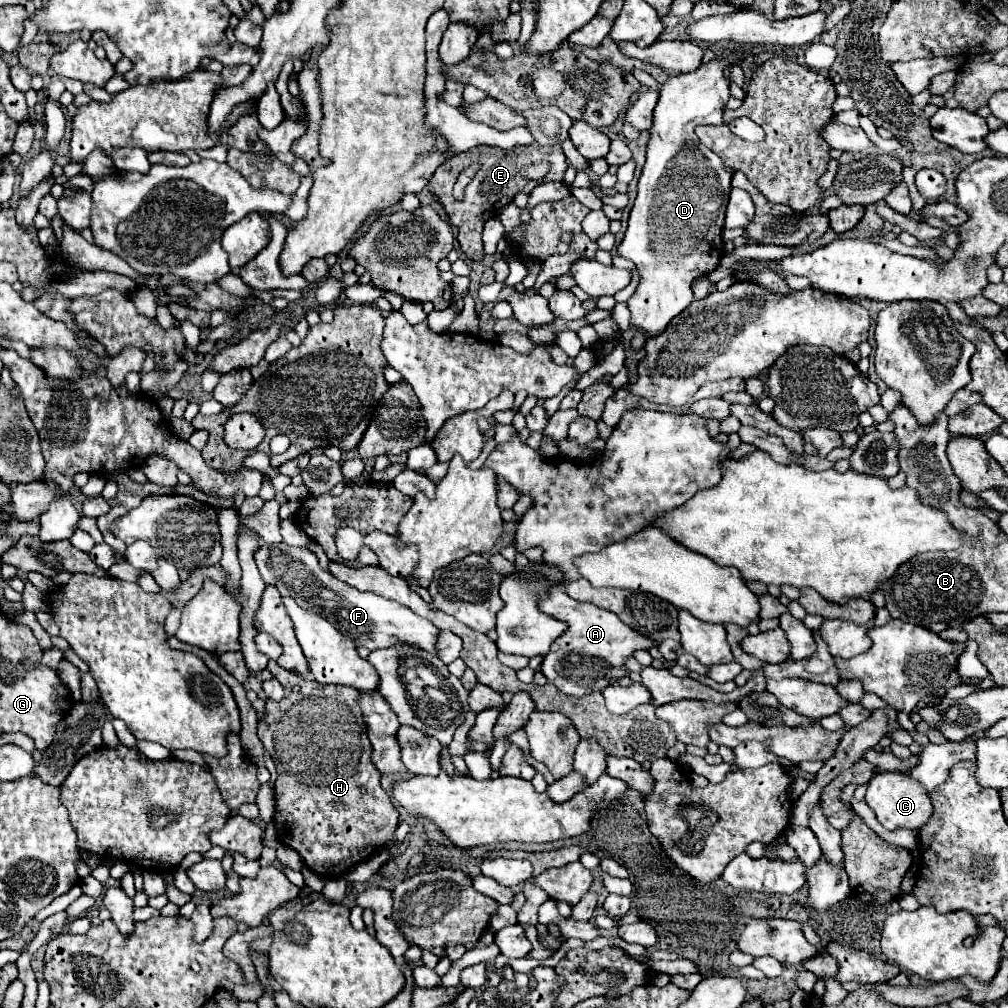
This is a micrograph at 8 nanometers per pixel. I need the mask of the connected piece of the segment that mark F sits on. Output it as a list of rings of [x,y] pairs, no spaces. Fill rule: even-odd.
[[[264,543],[256,555],[254,555],[260,575],[268,585],[274,585],[280,595],[290,595],[302,605],[304,609],[310,609],[312,613],[318,613],[320,617],[326,617],[326,621],[334,623],[334,627],[350,637],[356,647],[366,647],[370,651],[390,647],[396,643],[410,643],[418,645],[420,649],[426,649],[430,653],[436,653],[434,641],[438,635],[438,629],[426,621],[424,617],[412,613],[410,609],[384,599],[374,593],[358,591],[340,579],[332,577],[328,571],[324,571],[318,565],[318,557],[306,549],[306,547],[290,547],[286,543]]]

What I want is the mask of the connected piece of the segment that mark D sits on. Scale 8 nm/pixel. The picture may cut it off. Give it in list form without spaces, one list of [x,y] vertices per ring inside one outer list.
[[[726,51],[724,57],[712,59],[710,63],[700,65],[692,73],[680,73],[676,77],[670,77],[668,83],[664,83],[660,89],[660,99],[654,109],[654,123],[648,131],[650,139],[646,145],[646,165],[638,181],[638,197],[628,219],[624,241],[618,245],[618,253],[630,259],[640,273],[638,289],[626,303],[632,313],[630,325],[642,329],[648,337],[662,333],[664,327],[692,303],[694,297],[690,293],[690,281],[694,281],[694,277],[704,277],[708,271],[712,271],[718,265],[720,255],[724,253],[720,233],[724,225],[724,211],[728,205],[732,173],[726,171],[722,159],[714,151],[700,143],[694,129],[699,125],[722,124],[722,113],[730,99],[730,81],[726,79],[724,71],[738,63],[738,59],[740,55]]]

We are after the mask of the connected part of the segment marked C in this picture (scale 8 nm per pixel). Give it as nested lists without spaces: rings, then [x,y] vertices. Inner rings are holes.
[[[878,773],[870,779],[868,791],[866,791],[866,803],[876,813],[876,819],[880,825],[888,831],[894,831],[898,827],[908,829],[920,829],[922,823],[926,823],[926,817],[930,817],[930,797],[922,793],[920,785],[914,785],[914,779],[904,773]]]

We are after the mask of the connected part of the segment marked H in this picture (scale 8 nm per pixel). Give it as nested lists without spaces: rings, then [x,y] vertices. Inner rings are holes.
[[[272,659],[266,669],[288,693],[280,703],[266,703],[266,713],[258,727],[258,737],[272,755],[278,771],[274,785],[274,823],[278,827],[278,841],[296,849],[304,863],[326,881],[342,877],[354,865],[368,859],[376,849],[384,847],[386,841],[394,839],[394,831],[398,827],[398,811],[382,789],[380,771],[372,763],[372,745],[366,737],[366,725],[358,709],[358,693],[346,685],[306,681],[300,675],[278,667]]]

